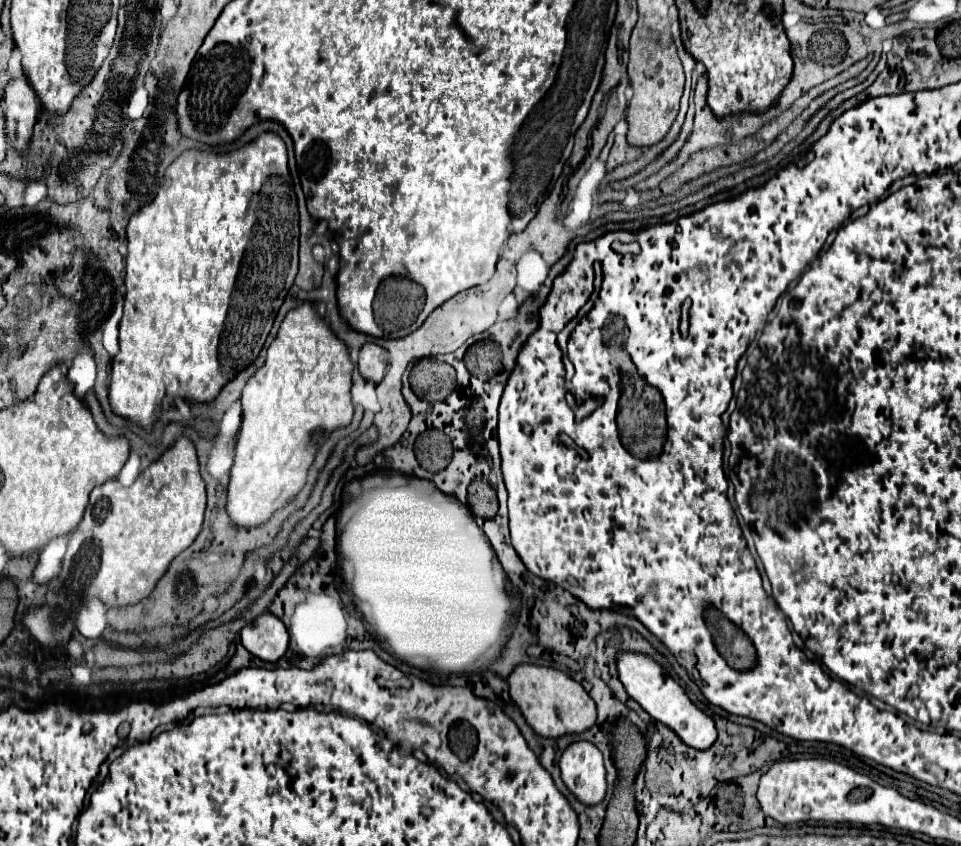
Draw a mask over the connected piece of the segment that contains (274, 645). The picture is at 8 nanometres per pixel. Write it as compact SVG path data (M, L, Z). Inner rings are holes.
M265 612L241 630L241 642L257 658L277 662L289 648L289 632L277 616Z

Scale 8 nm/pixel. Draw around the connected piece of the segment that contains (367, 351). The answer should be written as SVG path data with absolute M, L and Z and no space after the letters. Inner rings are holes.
M373 342L363 344L363 348L359 352L359 372L361 372L363 380L379 384L385 376L387 360L389 360L389 356L387 356L385 348L381 348Z

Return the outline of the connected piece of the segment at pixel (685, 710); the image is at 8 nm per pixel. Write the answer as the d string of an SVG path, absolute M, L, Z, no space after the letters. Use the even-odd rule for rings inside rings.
M621 652L617 658L617 668L619 668L619 678L627 690L627 694L657 722L665 724L671 728L683 744L697 748L697 750L707 750L715 740L717 740L717 730L713 720L703 714L683 692L683 688L673 680L665 678L665 674L659 670L659 666L649 658L649 656L639 656L633 652Z

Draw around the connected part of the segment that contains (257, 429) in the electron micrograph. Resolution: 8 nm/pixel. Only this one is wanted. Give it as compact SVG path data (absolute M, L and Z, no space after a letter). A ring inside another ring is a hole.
M305 302L291 310L277 338L267 350L265 366L247 382L241 394L243 422L235 444L235 462L231 466L231 480L227 486L227 514L235 528L249 528L265 524L277 510L287 506L305 486L307 472L315 460L317 450L337 428L349 426L353 418L351 404L351 360L347 346L335 338L333 330L315 312L313 304Z

